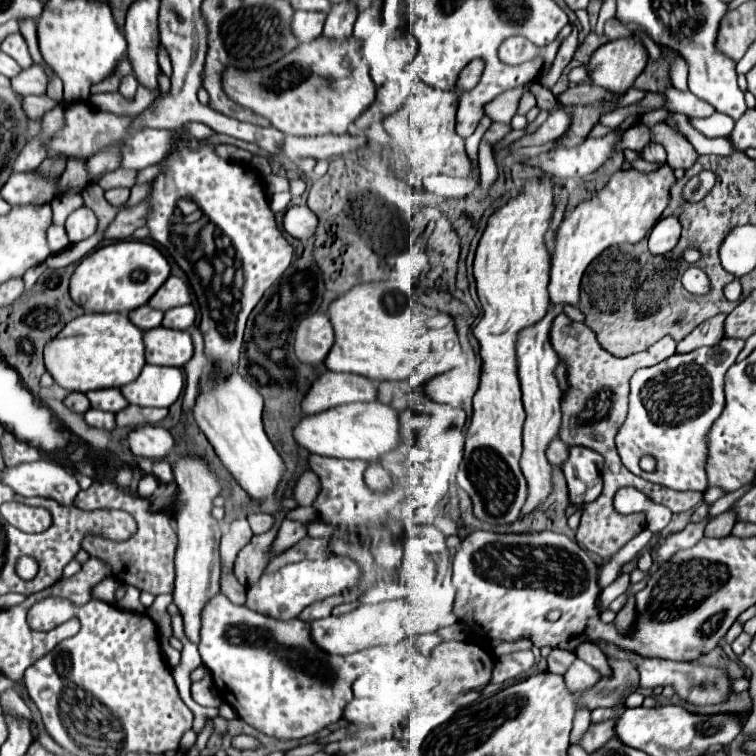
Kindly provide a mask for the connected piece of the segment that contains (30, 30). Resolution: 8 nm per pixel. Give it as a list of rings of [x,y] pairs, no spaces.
[[[26,18],[24,20],[21,20],[19,22],[19,25],[20,33],[22,34],[22,36],[24,36],[30,52],[30,48],[34,48],[34,44],[38,46],[36,22],[31,18]]]

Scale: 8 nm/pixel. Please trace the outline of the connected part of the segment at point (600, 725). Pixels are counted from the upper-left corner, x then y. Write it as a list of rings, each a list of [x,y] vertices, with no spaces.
[[[618,716],[610,718],[610,720],[604,720],[604,722],[592,722],[590,728],[586,730],[586,734],[580,738],[580,746],[590,754],[594,750],[598,750],[600,746],[606,744],[606,740],[614,734],[614,728],[616,728],[616,720]]]

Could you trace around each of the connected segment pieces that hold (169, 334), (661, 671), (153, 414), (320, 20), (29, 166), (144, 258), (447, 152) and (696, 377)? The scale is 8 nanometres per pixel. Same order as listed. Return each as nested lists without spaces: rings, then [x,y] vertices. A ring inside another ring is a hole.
[[[158,326],[144,334],[144,344],[148,364],[182,368],[194,354],[192,336],[186,330]]]
[[[596,642],[596,644],[610,658],[630,660],[636,666],[636,670],[640,672],[640,686],[642,688],[656,688],[656,686],[672,684],[676,694],[680,694],[680,698],[684,698],[684,700],[690,700],[692,704],[716,704],[716,702],[722,702],[730,694],[730,680],[724,670],[706,668],[706,666],[690,664],[690,662],[672,662],[672,660],[662,660],[662,658],[640,658],[640,654],[624,650],[612,642]]]
[[[126,406],[116,414],[116,426],[120,428],[138,428],[142,424],[158,424],[168,414],[168,408],[142,408]]]
[[[296,10],[292,16],[292,34],[296,36],[298,44],[312,42],[322,34],[324,22],[326,22],[326,12],[300,12]]]
[[[30,142],[30,144],[18,154],[12,172],[30,172],[30,170],[38,168],[40,162],[44,160],[44,154],[46,154],[44,150],[46,150],[44,144],[40,144],[40,142]]]
[[[124,240],[102,246],[82,258],[70,278],[70,296],[84,310],[128,314],[138,306],[144,306],[168,276],[170,264],[158,248],[140,240]]]
[[[422,86],[414,92],[402,108],[384,120],[384,130],[390,136],[390,148],[398,150],[410,160],[410,172],[420,180],[432,174],[460,176],[468,178],[474,174],[474,162],[466,154],[464,138],[460,138],[454,130],[456,116],[456,92],[442,92],[430,86]]]
[[[722,338],[716,346],[704,346],[698,350],[692,350],[688,354],[674,354],[672,358],[666,358],[660,364],[640,368],[634,372],[630,380],[630,410],[628,418],[618,430],[616,436],[616,448],[622,458],[622,464],[636,476],[672,488],[672,490],[698,490],[704,492],[708,488],[706,478],[706,458],[708,458],[708,430],[712,428],[712,422],[722,414],[724,410],[724,374],[734,364],[736,356],[744,348],[744,340],[738,338]],[[652,456],[656,460],[654,472],[644,472],[640,468],[640,458]]]

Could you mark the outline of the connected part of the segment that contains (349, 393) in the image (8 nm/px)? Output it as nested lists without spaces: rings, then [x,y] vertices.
[[[328,370],[308,390],[306,398],[302,400],[302,410],[304,414],[312,416],[340,404],[372,400],[376,400],[376,386],[370,378]]]

